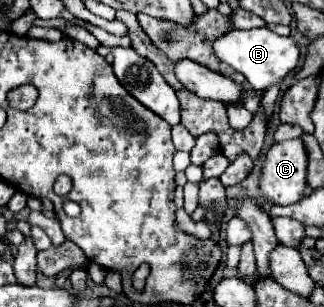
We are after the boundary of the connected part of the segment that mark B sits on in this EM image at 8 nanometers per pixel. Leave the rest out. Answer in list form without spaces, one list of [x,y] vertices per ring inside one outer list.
[[[268,27],[248,29],[248,31],[230,29],[222,37],[214,39],[212,51],[222,63],[240,71],[246,77],[248,85],[254,89],[268,89],[278,79],[284,79],[298,65],[298,57],[300,57],[300,51],[292,41],[292,37],[280,37]]]

